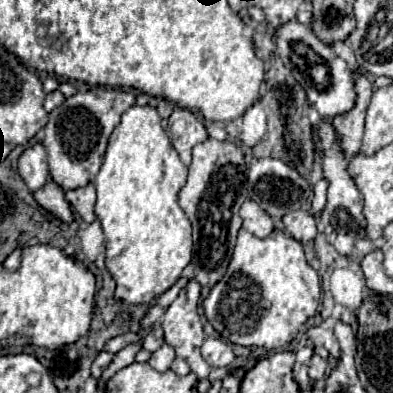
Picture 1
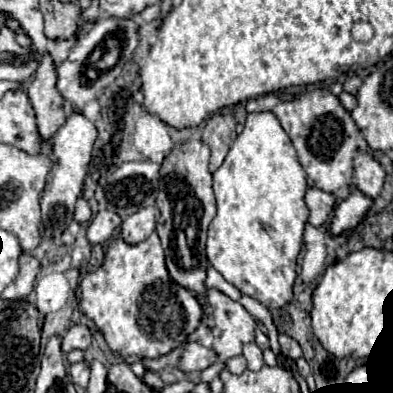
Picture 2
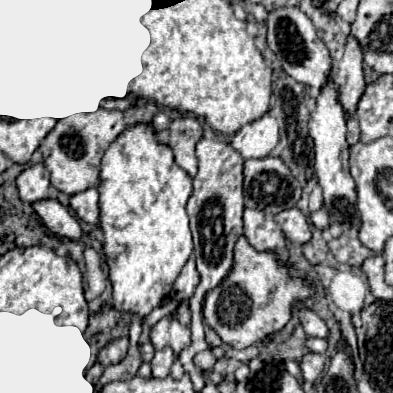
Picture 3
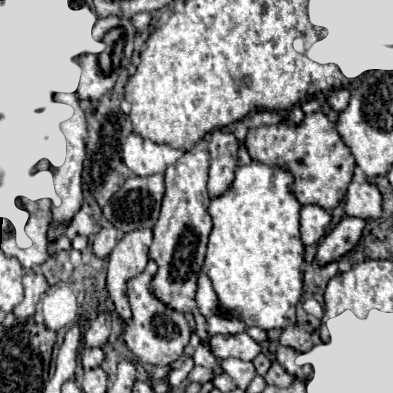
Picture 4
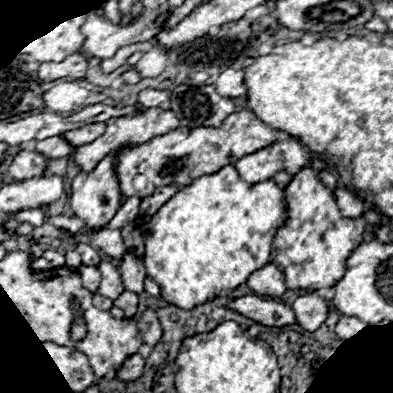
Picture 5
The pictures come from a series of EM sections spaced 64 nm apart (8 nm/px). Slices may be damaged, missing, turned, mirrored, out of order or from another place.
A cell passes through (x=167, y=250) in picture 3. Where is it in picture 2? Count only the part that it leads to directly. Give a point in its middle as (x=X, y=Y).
(x=252, y=244)

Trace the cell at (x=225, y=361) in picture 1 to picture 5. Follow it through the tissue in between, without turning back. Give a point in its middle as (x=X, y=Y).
(x=90, y=256)

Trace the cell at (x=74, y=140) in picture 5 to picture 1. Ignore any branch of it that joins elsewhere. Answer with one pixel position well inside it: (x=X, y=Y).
(x=320, y=336)

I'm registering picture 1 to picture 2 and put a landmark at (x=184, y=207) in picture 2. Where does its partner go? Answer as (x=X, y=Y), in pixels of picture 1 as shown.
(x=216, y=207)

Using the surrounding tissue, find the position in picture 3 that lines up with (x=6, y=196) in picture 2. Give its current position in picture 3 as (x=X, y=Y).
(x=392, y=190)

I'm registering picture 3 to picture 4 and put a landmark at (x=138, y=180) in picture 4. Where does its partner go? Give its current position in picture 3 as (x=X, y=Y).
(x=265, y=162)

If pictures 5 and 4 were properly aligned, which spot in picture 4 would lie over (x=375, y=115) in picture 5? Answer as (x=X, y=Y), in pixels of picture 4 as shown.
(x=233, y=55)

